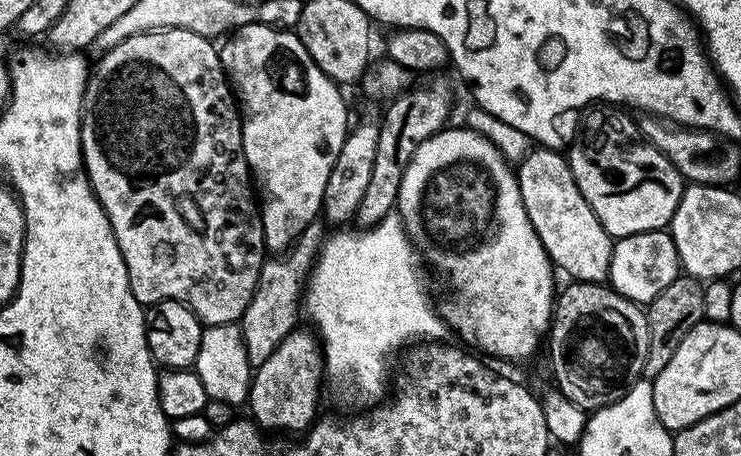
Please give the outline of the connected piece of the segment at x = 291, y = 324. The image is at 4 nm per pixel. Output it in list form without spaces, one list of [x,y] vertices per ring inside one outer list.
[[[321,219],[313,220],[283,257],[274,256],[264,261],[254,298],[240,321],[243,340],[246,342],[247,360],[254,368],[264,363],[281,340],[297,325],[296,318],[300,315],[303,290],[328,234],[324,228],[326,226]]]

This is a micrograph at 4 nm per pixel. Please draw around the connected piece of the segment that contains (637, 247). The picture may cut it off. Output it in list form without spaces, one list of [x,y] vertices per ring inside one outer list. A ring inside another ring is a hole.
[[[671,231],[643,232],[619,237],[613,243],[607,283],[626,299],[647,306],[655,296],[662,294],[662,290],[666,290],[666,286],[670,286],[670,282],[674,282],[681,272],[678,250],[672,241]]]

